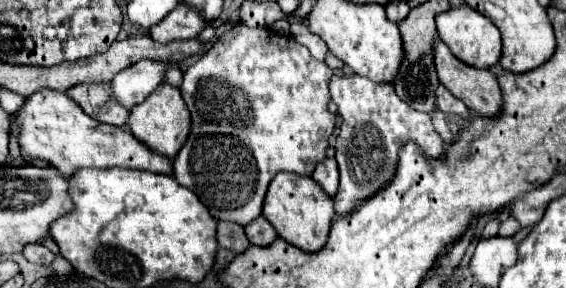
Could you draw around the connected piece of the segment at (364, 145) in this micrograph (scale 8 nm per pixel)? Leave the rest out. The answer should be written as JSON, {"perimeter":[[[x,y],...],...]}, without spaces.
{"perimeter":[[[346,72],[344,76],[330,78],[330,94],[342,120],[334,146],[340,168],[340,188],[334,196],[336,216],[348,216],[356,204],[362,204],[376,188],[384,188],[384,184],[392,180],[398,152],[408,140],[416,142],[426,156],[444,156],[444,142],[434,130],[430,116],[404,104],[392,84],[376,84],[364,76]]]}

